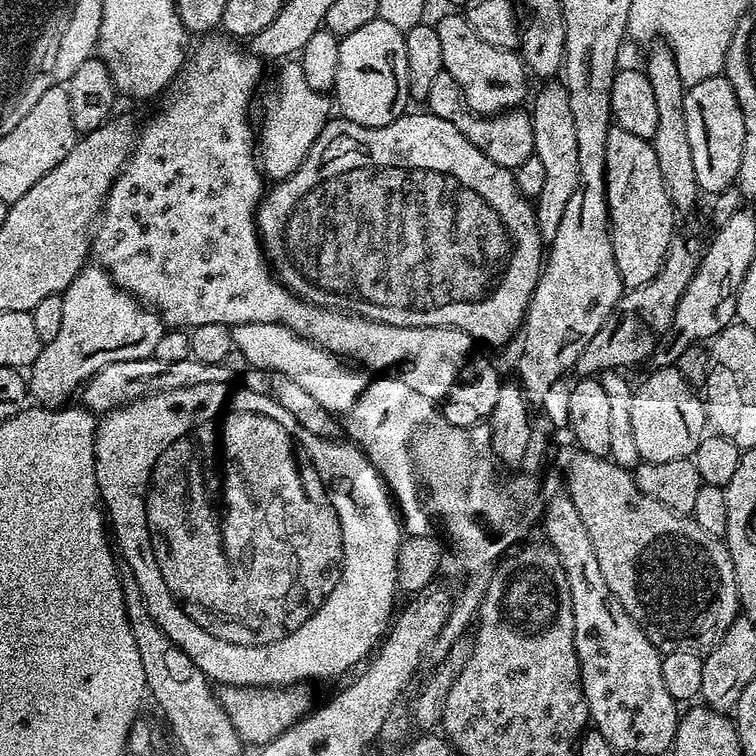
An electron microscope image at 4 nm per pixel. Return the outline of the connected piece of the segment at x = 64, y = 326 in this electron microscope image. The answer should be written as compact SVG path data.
M85 266L70 282L63 292L62 322L58 334L41 347L38 358L33 362L26 376L31 399L40 406L64 406L69 403L72 391L79 389L85 380L89 380L102 366L110 362L130 362L154 357L154 346L166 330L166 325L151 308L145 306L126 290L122 290L112 281L112 275L99 266Z

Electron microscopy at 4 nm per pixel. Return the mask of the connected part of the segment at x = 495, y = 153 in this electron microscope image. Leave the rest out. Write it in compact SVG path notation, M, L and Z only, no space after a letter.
M446 71L440 72L438 78L434 78L430 85L430 94L426 101L427 111L438 118L446 118L446 122L454 122L490 162L498 162L498 166L515 169L526 162L534 154L534 130L532 129L532 117L524 110L509 110L494 116L478 116L474 112L469 112L464 107L464 98L460 95L458 82L450 78Z

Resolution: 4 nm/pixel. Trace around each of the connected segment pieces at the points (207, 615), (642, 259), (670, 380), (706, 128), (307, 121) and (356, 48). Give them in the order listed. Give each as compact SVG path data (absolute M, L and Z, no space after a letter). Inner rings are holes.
M202 384L200 386L182 386L165 392L152 392L143 400L134 400L131 404L113 408L111 412L103 413L99 417L96 425L96 441L94 442L96 481L98 482L102 507L106 513L106 520L110 525L111 535L114 537L115 547L118 549L123 563L130 566L130 570L142 590L150 614L159 619L164 633L179 648L186 650L186 654L190 654L192 661L207 674L209 680L217 685L229 684L230 686L242 686L243 688L283 688L285 686L296 686L301 682L308 682L304 680L332 680L335 676L350 671L355 664L361 663L360 665L363 665L377 651L378 645L384 640L394 620L392 599L398 596L396 567L398 566L398 550L402 539L402 521L394 507L388 485L385 484L378 469L364 457L364 453L360 451L355 443L323 440L314 434L310 434L310 430L298 426L298 422L294 422L294 414L286 414L286 410L282 410L282 406L278 406L278 402L273 400L271 395L264 392L251 392L249 388L243 386L237 386L233 392L230 389L231 387L228 384Z
M615 126L606 142L606 198L618 274L625 289L641 287L651 282L663 266L674 241L672 231L678 213L670 202L666 182L662 182L662 170L658 170L651 143Z
M675 366L653 367L652 373L639 385L635 385L630 402L630 427L634 430L634 439L638 441L638 454L645 464L650 462L674 462L686 460L696 453L701 440L706 435L705 401L698 395L697 389L686 382L680 369Z
M721 74L687 85L684 93L686 134L690 138L690 154L694 154L694 174L704 194L715 194L737 183L744 145L744 119L734 86Z
M284 62L277 68L280 69L269 82L268 89L267 84L263 89L260 128L258 124L258 163L265 177L272 182L290 178L290 174L302 166L306 154L310 154L310 146L314 146L334 112L333 101L325 93L311 89L302 78L299 62Z
M377 18L366 22L366 26L354 30L354 34L346 34L342 37L338 54L338 78L334 89L334 100L338 105L339 115L343 119L371 128L386 126L405 115L409 107L407 104L410 104L408 67L406 66L404 33L398 30L398 26L390 26L390 22Z

